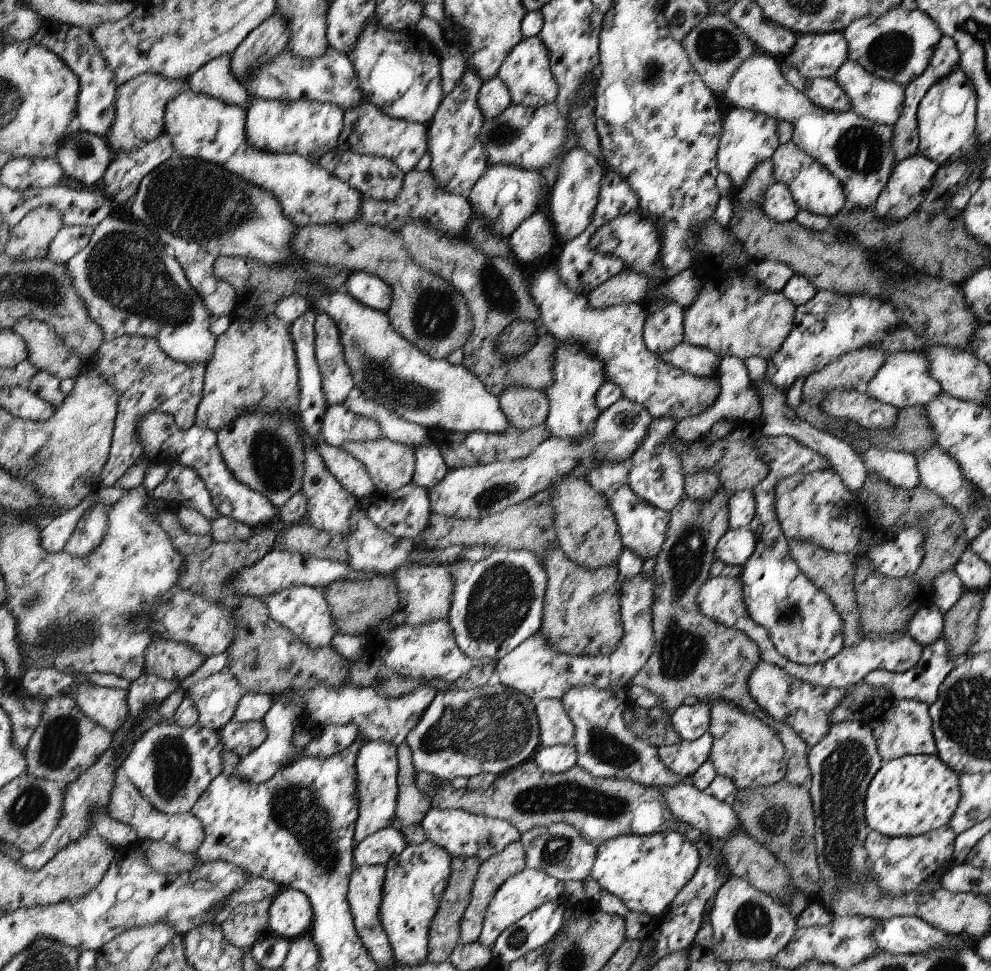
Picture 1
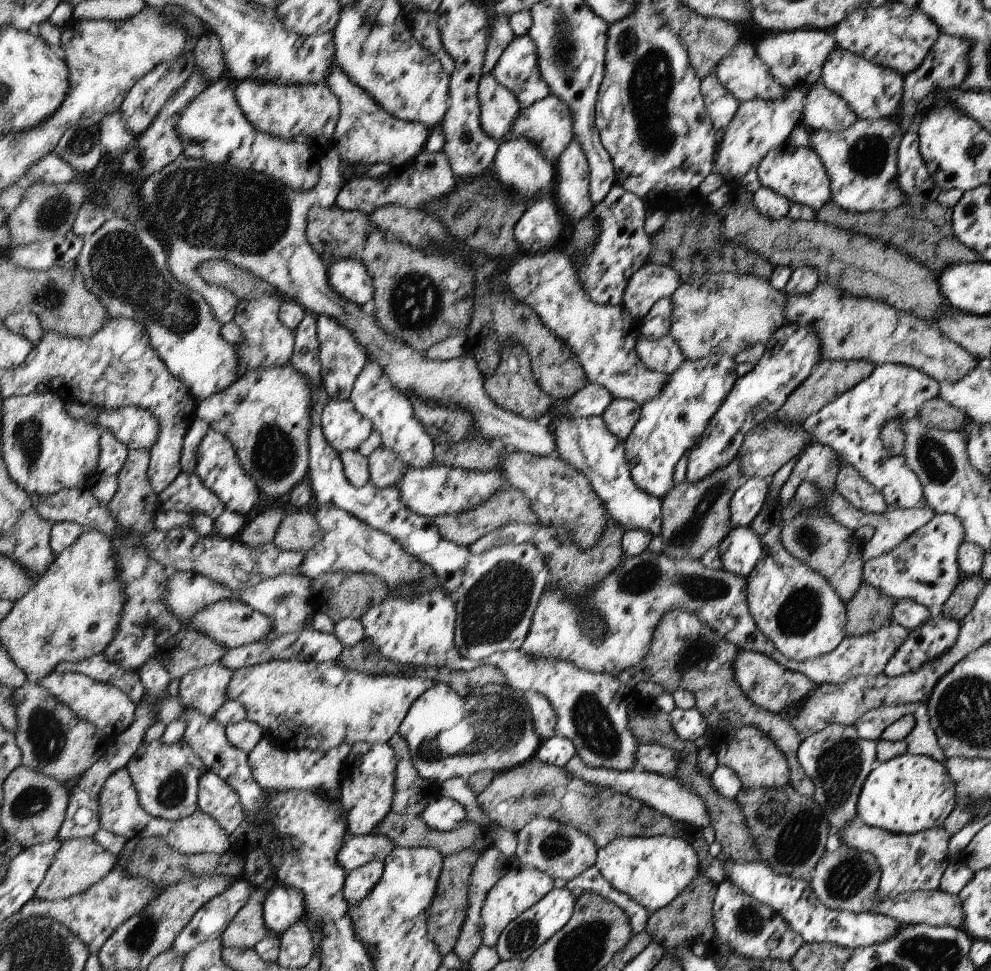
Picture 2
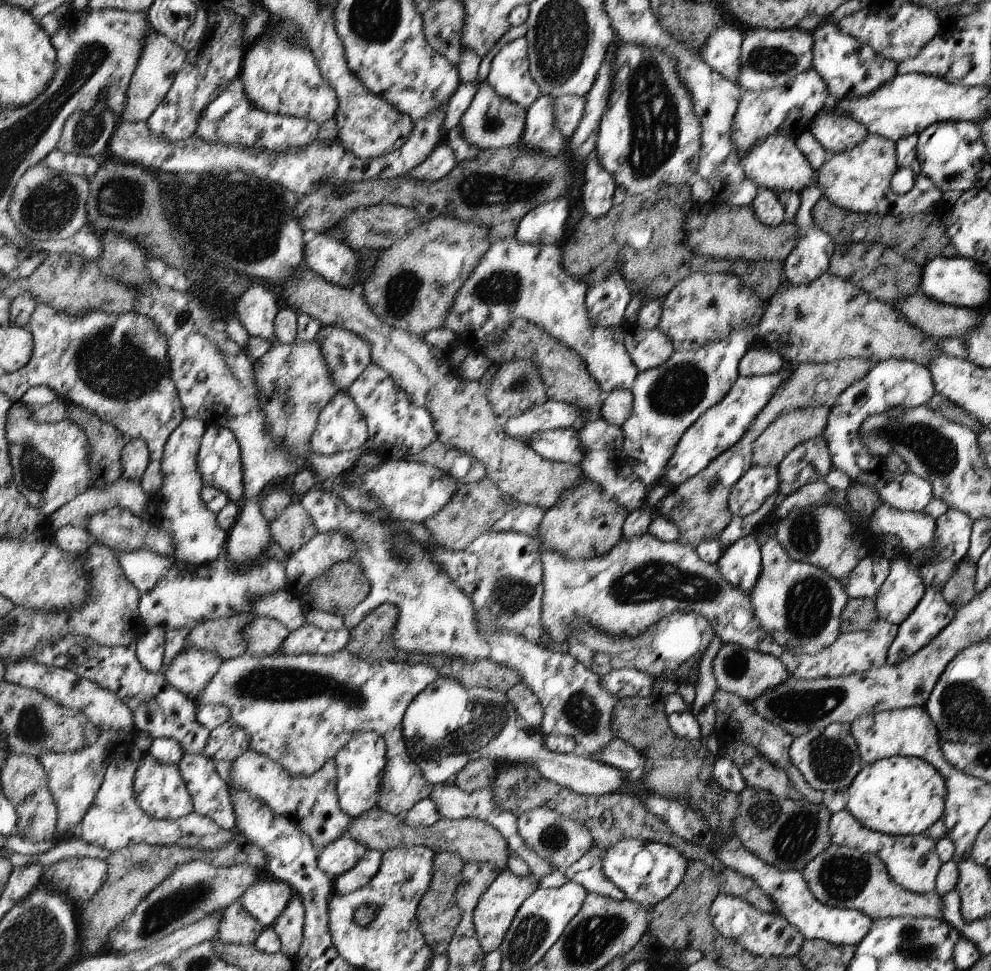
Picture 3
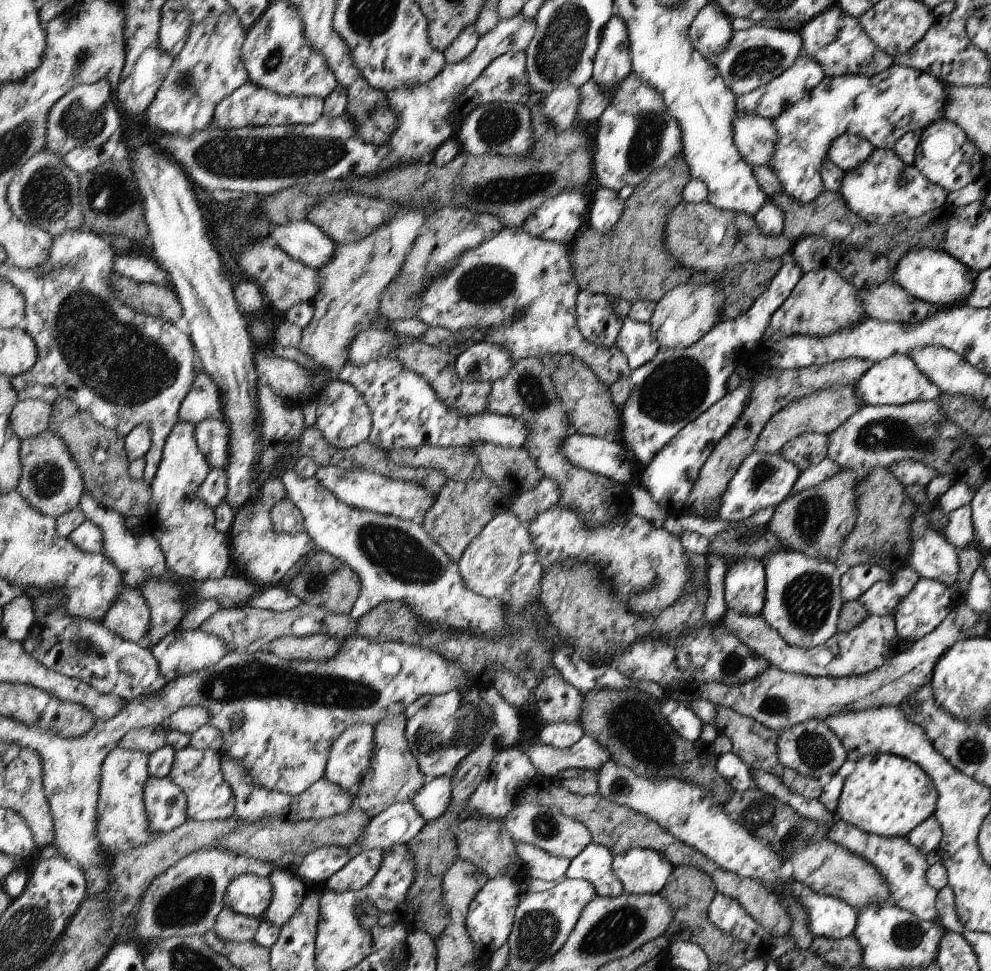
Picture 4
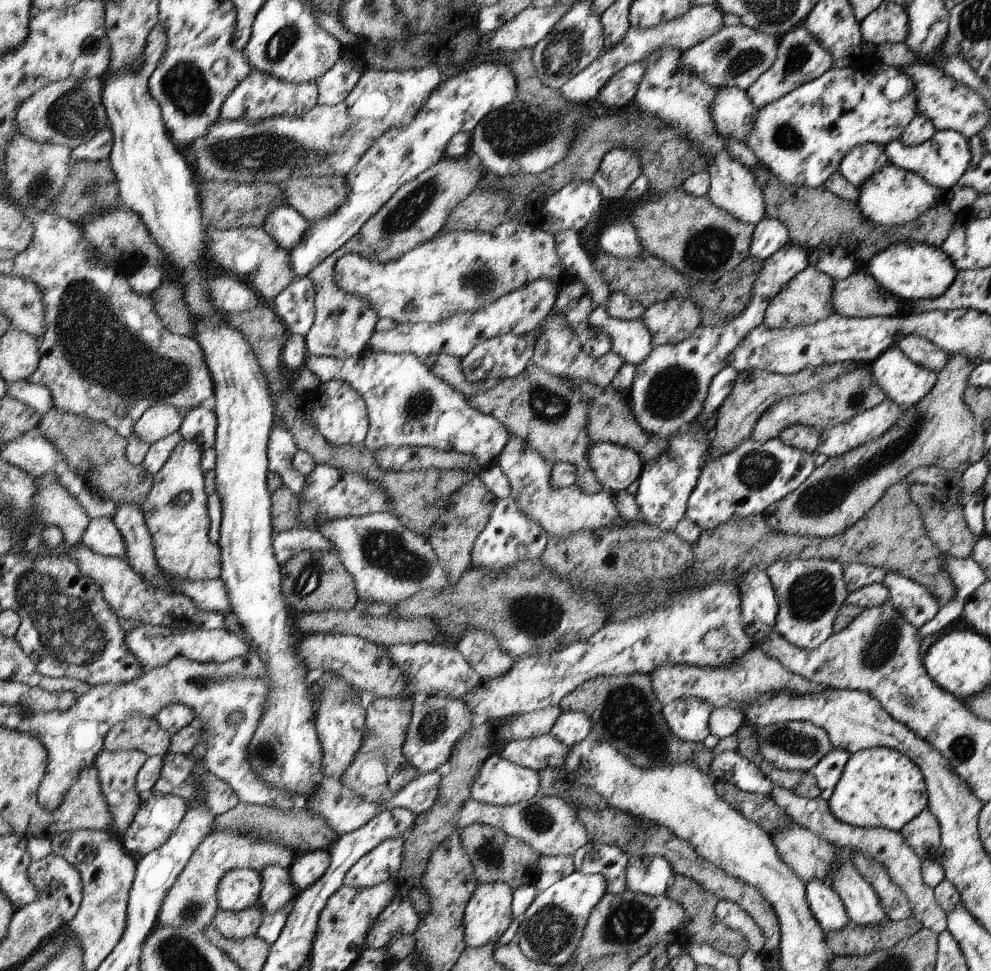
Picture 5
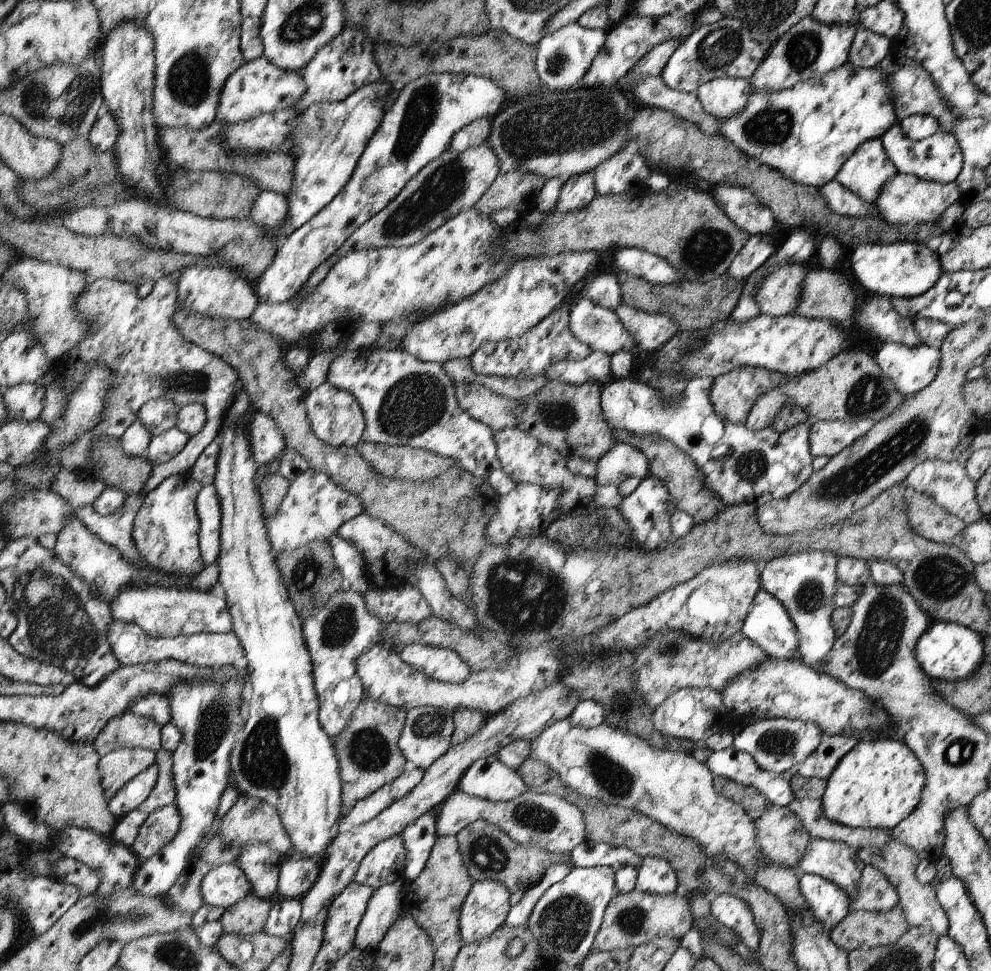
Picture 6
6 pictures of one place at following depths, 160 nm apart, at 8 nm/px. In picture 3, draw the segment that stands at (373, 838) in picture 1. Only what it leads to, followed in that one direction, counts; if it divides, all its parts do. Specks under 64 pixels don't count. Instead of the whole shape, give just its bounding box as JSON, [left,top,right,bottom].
[317,834,368,877]

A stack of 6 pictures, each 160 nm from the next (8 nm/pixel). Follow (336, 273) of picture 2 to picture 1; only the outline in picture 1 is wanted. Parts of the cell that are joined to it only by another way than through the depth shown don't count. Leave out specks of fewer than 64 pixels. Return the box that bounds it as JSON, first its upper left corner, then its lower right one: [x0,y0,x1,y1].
[344,271,393,312]

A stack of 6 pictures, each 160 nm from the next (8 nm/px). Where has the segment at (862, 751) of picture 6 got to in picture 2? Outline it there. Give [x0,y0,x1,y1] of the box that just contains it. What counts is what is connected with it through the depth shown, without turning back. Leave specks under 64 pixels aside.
[858,753,956,835]

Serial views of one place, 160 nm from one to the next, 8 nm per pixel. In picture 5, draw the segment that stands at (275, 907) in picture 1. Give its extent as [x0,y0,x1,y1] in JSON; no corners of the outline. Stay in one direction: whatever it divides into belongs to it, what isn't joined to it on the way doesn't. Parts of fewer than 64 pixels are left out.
[218,869,263,912]

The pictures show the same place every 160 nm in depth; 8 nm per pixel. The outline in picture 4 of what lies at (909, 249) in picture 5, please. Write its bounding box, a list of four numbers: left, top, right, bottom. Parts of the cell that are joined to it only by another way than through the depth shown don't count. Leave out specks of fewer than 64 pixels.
[894,248,975,308]

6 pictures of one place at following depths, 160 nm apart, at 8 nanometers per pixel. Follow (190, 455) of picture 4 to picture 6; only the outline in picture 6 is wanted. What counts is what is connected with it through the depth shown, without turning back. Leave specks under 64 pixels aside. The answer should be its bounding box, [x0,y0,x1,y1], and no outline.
[132,471,204,577]

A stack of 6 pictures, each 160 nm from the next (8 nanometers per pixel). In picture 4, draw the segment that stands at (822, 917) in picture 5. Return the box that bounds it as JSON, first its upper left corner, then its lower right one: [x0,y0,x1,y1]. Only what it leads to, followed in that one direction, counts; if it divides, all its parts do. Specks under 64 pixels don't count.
[787,880,858,940]

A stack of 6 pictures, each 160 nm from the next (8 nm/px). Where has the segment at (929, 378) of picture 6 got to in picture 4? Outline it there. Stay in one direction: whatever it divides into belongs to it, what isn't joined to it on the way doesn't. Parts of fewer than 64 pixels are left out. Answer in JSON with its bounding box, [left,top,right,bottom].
[855,353,940,407]

